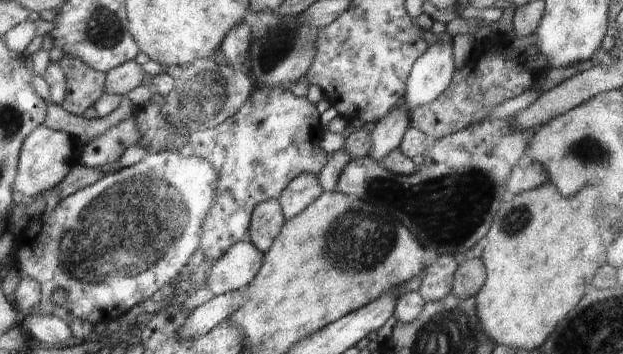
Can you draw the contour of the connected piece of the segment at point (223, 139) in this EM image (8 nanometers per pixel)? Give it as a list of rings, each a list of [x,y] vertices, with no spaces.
[[[255,85],[235,115],[212,128],[191,128],[189,143],[194,155],[210,161],[220,173],[218,193],[203,222],[198,248],[206,260],[220,258],[234,243],[247,238],[252,211],[258,203],[278,199],[295,177],[309,172],[318,175],[325,167],[330,155],[321,148],[321,139],[326,131],[321,127],[319,117],[315,104],[306,97],[296,96],[288,87]]]

